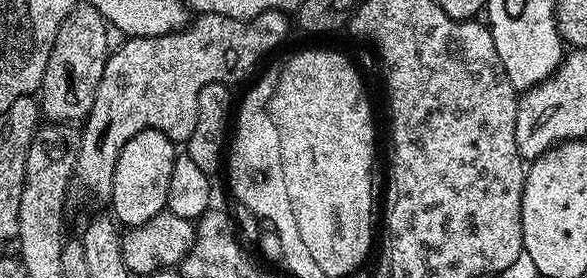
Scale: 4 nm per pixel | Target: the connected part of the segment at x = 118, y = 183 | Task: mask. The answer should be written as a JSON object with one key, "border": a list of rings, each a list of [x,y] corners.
{"border":[[[143,129],[135,133],[127,145],[123,145],[113,170],[111,196],[112,214],[118,224],[126,228],[138,227],[166,210],[167,185],[171,182],[171,169],[175,166],[178,154],[175,144],[166,135],[159,133],[159,129]]]}

